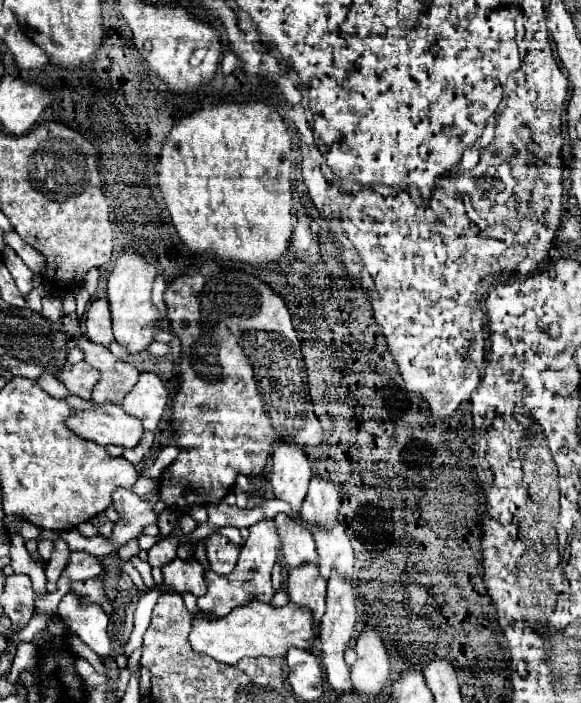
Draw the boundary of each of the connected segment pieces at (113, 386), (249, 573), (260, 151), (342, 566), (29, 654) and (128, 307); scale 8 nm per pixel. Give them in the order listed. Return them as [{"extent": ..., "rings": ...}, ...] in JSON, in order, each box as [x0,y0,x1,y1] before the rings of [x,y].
[{"extent":[74,334,140,404],"rings":[[[84,334],[74,336],[76,346],[84,352],[84,360],[100,370],[100,380],[94,386],[94,402],[114,402],[120,404],[128,390],[136,384],[140,372],[130,362],[116,360],[108,348],[92,344]]]},{"extent":[198,520,280,616],"rings":[[[262,520],[254,526],[250,526],[250,536],[242,546],[234,572],[228,576],[220,576],[214,570],[206,570],[204,576],[206,576],[208,592],[198,598],[198,608],[204,612],[210,612],[214,616],[226,616],[232,608],[246,604],[248,600],[270,602],[274,596],[274,590],[270,584],[270,572],[278,558],[278,548],[280,548],[280,538],[276,534],[276,526],[272,520]]]},{"extent":[158,102,294,266],"rings":[[[266,102],[214,104],[214,106],[204,106],[202,110],[188,114],[170,130],[168,140],[166,140],[162,154],[160,154],[158,178],[160,178],[160,192],[164,196],[168,210],[170,210],[170,216],[172,216],[172,224],[176,226],[176,232],[178,232],[180,240],[184,242],[184,246],[188,246],[196,254],[208,252],[208,254],[216,254],[220,260],[228,260],[228,262],[266,266],[270,262],[280,262],[280,258],[286,256],[288,248],[290,248],[290,236],[292,236],[292,228],[294,228],[292,226],[294,224],[292,222],[292,188],[290,188],[292,168],[294,168],[294,160],[292,160],[290,136],[288,136],[288,130],[286,130],[282,118],[278,116],[278,112],[272,106],[268,106]]]},{"extent":[310,522,354,580],"rings":[[[338,522],[332,530],[324,530],[324,528],[310,528],[310,530],[316,540],[322,578],[328,580],[332,570],[336,570],[340,576],[350,578],[354,570],[354,552],[346,536],[344,524]]]},{"extent":[8,642,38,684],"rings":[[[20,642],[16,658],[14,658],[14,664],[12,664],[8,674],[8,682],[14,684],[14,680],[18,680],[20,672],[24,672],[28,668],[34,668],[38,664],[36,658],[38,658],[38,648],[33,643]]]},{"extent":[108,252,160,354],"rings":[[[124,252],[118,260],[114,270],[108,278],[108,302],[110,302],[110,314],[112,314],[112,330],[114,338],[120,346],[128,350],[128,354],[140,354],[148,348],[148,344],[154,340],[156,334],[156,320],[160,318],[158,310],[152,306],[150,290],[152,282],[156,278],[156,266],[152,262],[146,262],[142,256],[134,252]]]}]

